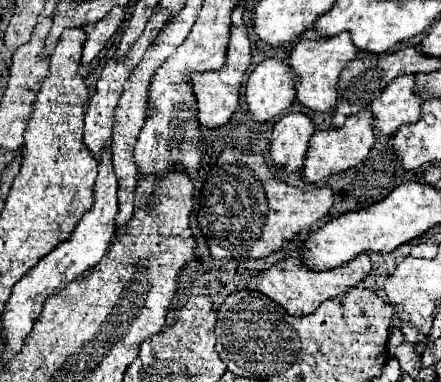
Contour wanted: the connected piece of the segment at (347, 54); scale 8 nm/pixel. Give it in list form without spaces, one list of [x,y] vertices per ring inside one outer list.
[[[341,33],[335,37],[319,37],[319,39],[301,39],[291,55],[289,55],[289,65],[297,73],[297,101],[303,103],[305,107],[313,111],[329,111],[337,103],[335,95],[335,85],[339,81],[339,73],[345,69],[345,65],[355,59],[359,49],[351,41],[351,33]]]

